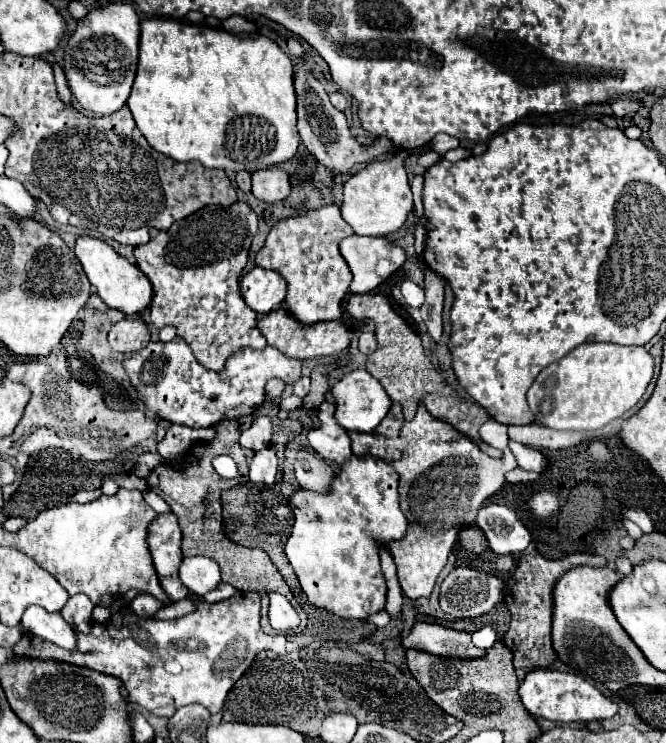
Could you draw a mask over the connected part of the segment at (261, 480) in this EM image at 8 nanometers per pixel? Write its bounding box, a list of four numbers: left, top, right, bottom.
[250,448,278,484]

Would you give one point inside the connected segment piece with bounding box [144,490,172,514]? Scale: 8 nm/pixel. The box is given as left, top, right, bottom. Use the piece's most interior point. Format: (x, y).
(154, 500)

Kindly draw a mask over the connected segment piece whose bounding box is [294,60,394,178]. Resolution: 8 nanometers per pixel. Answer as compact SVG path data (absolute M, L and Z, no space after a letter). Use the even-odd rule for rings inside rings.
M304 60L298 66L294 66L294 86L296 86L296 96L298 96L298 132L300 132L302 144L318 160L318 164L322 164L330 172L332 178L350 176L350 170L354 164L372 160L386 152L394 152L394 144L386 138L378 138L372 146L366 148L350 134L346 116L330 104L330 98L324 86L312 76L310 66Z

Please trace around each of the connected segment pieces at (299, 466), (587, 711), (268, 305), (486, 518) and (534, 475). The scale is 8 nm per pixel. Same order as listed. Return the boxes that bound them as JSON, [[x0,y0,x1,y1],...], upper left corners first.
[[294,450,334,492],[518,670,618,722],[240,266,286,314],[476,504,532,554],[506,467,540,483]]

